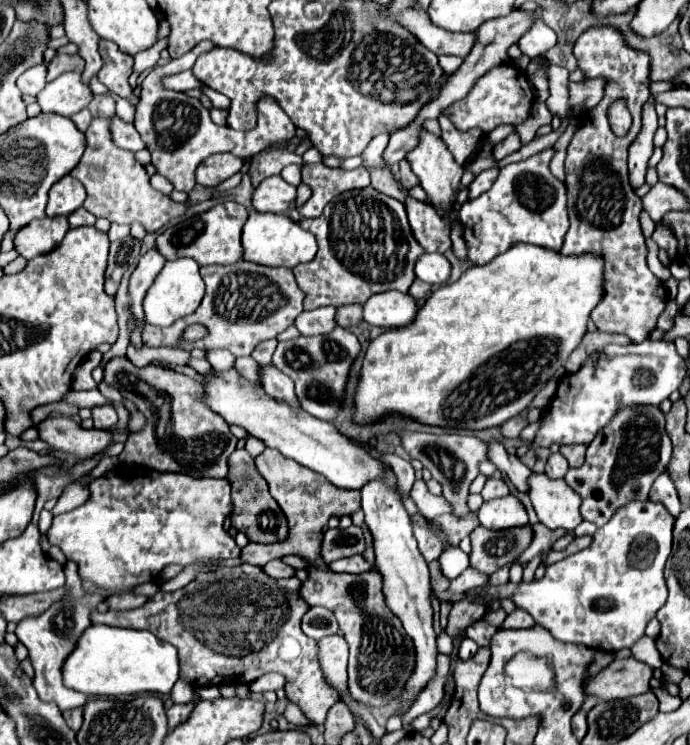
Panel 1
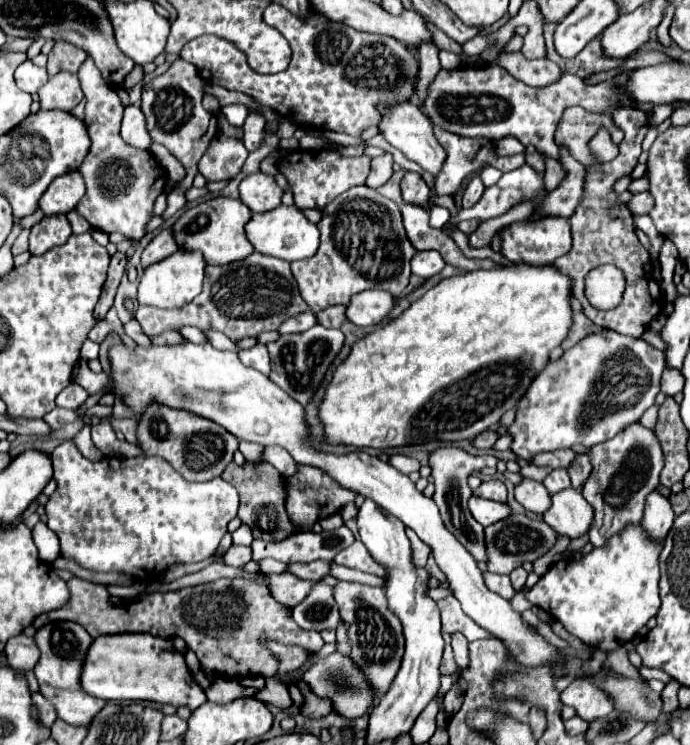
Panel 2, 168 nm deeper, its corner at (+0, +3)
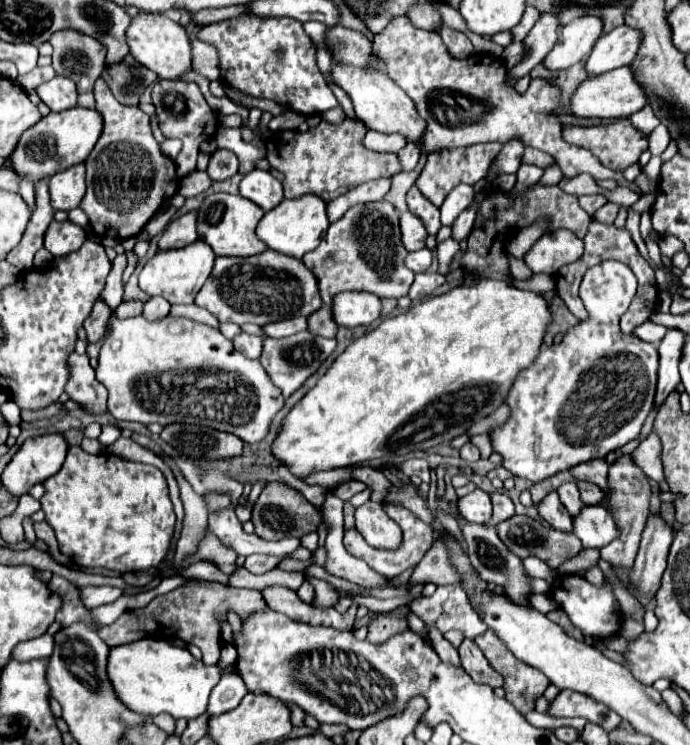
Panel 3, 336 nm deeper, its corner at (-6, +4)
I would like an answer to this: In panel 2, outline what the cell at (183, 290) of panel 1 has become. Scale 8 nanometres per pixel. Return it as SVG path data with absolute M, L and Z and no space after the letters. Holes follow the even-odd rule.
M174 252L172 256L144 270L142 280L138 284L138 302L142 306L154 306L154 308L164 308L164 310L182 308L190 304L202 292L204 268L206 268L206 262L200 252Z

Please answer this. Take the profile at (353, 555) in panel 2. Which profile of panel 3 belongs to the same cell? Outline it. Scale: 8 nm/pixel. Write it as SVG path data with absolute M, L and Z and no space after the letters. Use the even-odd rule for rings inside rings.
M384 503L384 509L386 509L386 513L388 513L388 515L400 525L400 529L402 529L402 543L400 543L396 549L376 549L376 547L370 547L370 545L360 537L360 533L358 533L354 527L350 527L350 529L344 531L344 547L346 547L346 551L348 551L350 555L354 555L354 557L366 561L374 571L386 573L386 577L398 577L398 575L404 573L406 569L410 569L410 567L414 567L414 565L420 563L420 559L424 557L424 553L428 551L428 547L434 543L434 535L436 535L436 533L434 533L434 527L432 527L430 523L424 523L424 521L418 519L412 511L408 511L408 509L400 507L400 505L388 505L388 503Z

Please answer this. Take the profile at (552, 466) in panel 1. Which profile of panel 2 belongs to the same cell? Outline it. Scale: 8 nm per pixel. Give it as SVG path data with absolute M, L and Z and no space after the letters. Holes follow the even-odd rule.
M554 468L546 478L544 478L544 486L550 494L556 494L564 488L570 486L570 478L568 478L568 470L566 468Z

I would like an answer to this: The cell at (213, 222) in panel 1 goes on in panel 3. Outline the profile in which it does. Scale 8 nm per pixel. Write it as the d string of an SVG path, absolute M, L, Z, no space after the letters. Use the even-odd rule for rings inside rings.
M214 193L214 195L208 195L200 205L198 235L202 241L206 241L214 249L216 255L232 255L232 257L258 255L262 251L266 251L266 247L268 247L254 233L262 215L264 215L264 211L258 205L254 205L252 201L248 201L240 195Z

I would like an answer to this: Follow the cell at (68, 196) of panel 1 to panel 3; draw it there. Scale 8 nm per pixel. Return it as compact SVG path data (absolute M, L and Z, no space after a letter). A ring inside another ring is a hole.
M84 163L72 165L70 169L64 169L50 177L50 203L54 209L70 211L76 209L86 193L86 183L84 183Z

